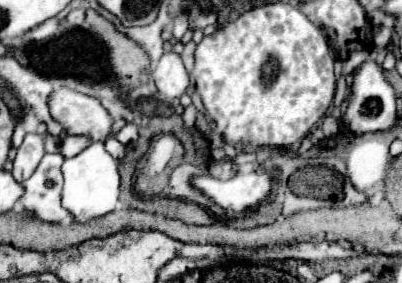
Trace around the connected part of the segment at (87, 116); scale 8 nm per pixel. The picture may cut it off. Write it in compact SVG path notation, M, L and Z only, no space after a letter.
M61 87L47 99L49 113L67 135L87 135L91 141L111 137L111 115L97 97Z

